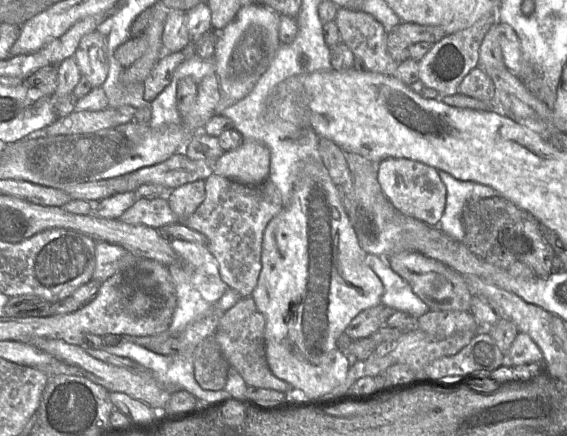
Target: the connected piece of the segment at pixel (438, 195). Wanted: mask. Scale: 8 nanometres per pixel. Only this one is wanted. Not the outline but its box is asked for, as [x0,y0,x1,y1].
[376,157,446,226]

